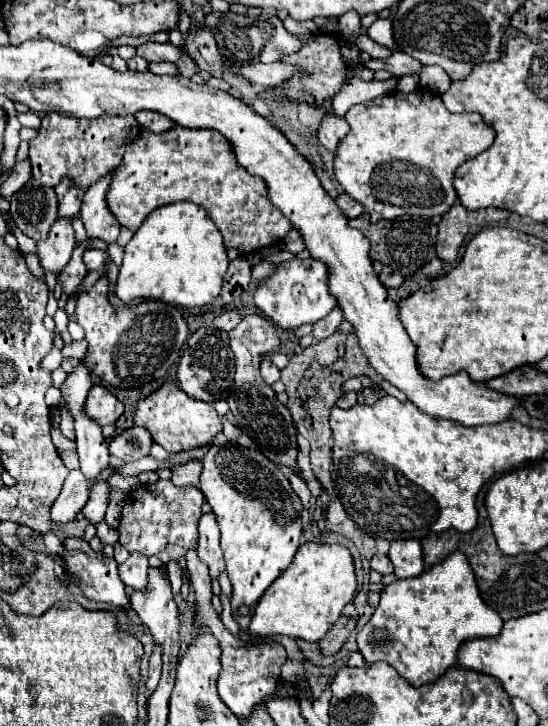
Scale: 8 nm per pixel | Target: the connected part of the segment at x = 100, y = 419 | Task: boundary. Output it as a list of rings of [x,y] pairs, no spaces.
[[[96,384],[86,398],[86,414],[100,426],[114,424],[124,414],[124,404],[106,386]]]

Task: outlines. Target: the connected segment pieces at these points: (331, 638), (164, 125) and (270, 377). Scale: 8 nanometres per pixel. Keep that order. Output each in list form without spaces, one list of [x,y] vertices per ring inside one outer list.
[[[342,616],[330,630],[328,634],[320,640],[320,648],[322,648],[322,654],[330,656],[334,652],[338,652],[342,648],[342,644],[346,642],[346,638],[350,636],[350,632],[354,630],[356,626],[356,620],[350,618],[350,616]]]
[[[138,112],[136,120],[144,130],[150,130],[154,134],[162,134],[174,126],[174,122],[170,122],[170,118],[164,118],[158,112]]]
[[[262,360],[260,372],[262,372],[262,378],[264,378],[266,384],[274,384],[276,380],[280,380],[280,370],[278,370],[278,366],[276,366],[274,362],[270,362],[270,360]]]

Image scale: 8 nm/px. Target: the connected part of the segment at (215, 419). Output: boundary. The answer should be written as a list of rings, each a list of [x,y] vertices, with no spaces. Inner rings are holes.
[[[164,382],[158,390],[138,400],[134,424],[146,428],[152,434],[152,440],[172,454],[178,450],[192,450],[194,446],[206,446],[222,430],[222,418],[216,414],[214,406],[190,398],[174,382]]]

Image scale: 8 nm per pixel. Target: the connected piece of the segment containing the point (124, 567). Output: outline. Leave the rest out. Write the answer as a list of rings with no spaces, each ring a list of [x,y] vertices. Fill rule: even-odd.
[[[130,552],[128,560],[118,564],[118,572],[122,582],[132,590],[146,588],[146,574],[148,574],[148,558],[138,552]]]

